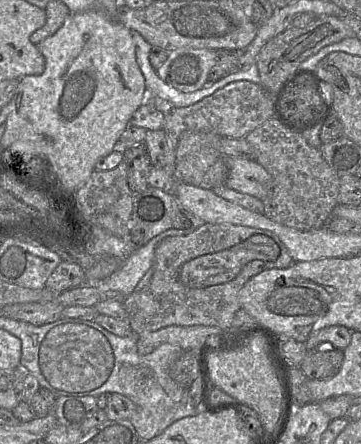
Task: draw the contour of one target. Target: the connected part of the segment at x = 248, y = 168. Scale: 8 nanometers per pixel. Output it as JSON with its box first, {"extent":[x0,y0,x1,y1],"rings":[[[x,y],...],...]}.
{"extent":[225,156,271,200],"rings":[[[225,156],[228,177],[225,186],[263,200],[271,189],[271,175],[256,161]]]}

